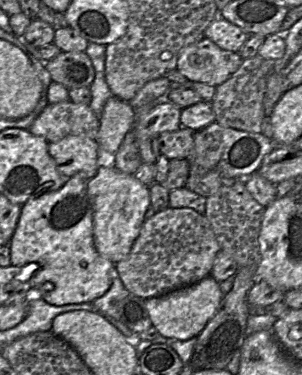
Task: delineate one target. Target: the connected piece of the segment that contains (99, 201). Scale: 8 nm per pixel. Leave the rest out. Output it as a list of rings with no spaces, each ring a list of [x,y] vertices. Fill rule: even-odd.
[[[113,165],[99,166],[87,183],[87,197],[93,212],[94,244],[99,254],[116,264],[127,257],[145,222],[150,206],[149,187],[134,174],[117,170]]]

